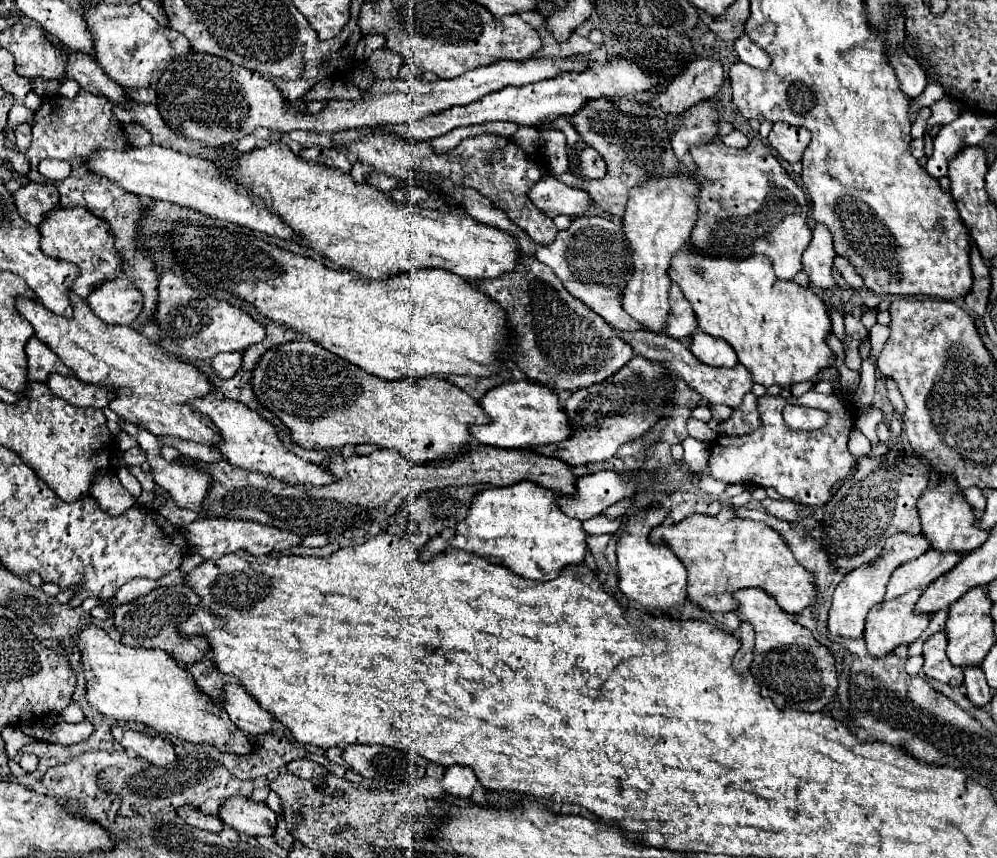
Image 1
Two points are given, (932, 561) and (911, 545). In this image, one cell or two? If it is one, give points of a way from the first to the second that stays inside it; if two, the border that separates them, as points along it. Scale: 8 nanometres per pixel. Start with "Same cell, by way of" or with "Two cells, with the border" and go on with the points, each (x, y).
Two cells, with the border (883, 601), (890, 576), (902, 564), (915, 560), (929, 549)

